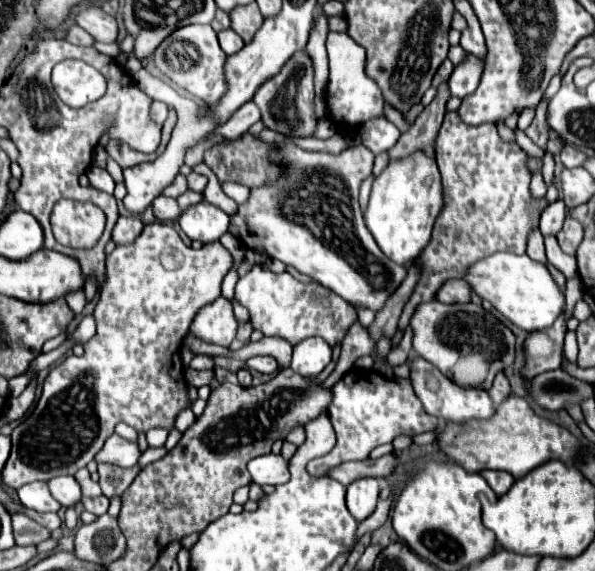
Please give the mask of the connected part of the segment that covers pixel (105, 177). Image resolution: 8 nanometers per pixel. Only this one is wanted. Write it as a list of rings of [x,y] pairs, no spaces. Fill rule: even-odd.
[[[92,165],[88,171],[86,171],[88,179],[90,179],[90,185],[96,187],[96,189],[102,189],[106,193],[112,193],[114,191],[114,179],[110,177],[110,173],[106,169],[100,169],[96,165]]]

